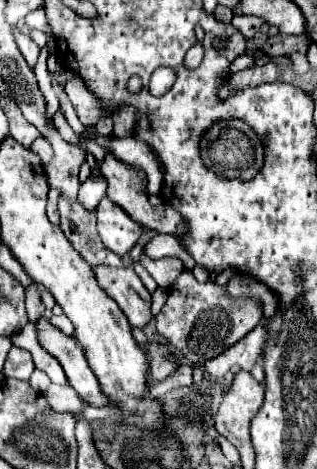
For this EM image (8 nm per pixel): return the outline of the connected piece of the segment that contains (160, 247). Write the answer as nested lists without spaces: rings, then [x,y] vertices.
[[[165,234],[153,236],[153,238],[151,238],[151,240],[145,244],[143,252],[145,252],[149,258],[177,256],[177,258],[181,258],[181,260],[183,260],[185,268],[189,268],[189,270],[193,270],[193,266],[195,266],[193,256],[189,256],[189,254],[181,252],[181,244],[179,244],[179,242],[177,242],[173,236],[165,236]]]

